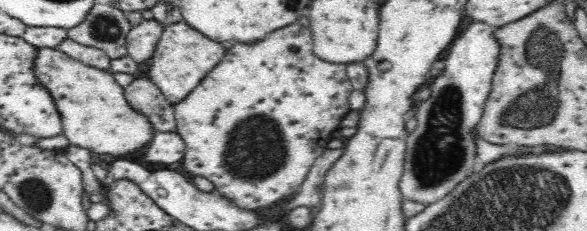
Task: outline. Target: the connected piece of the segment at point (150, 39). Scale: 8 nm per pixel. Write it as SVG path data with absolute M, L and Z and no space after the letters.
M143 20L132 27L125 38L127 55L134 61L142 63L154 55L154 47L164 31L164 26L158 20Z

